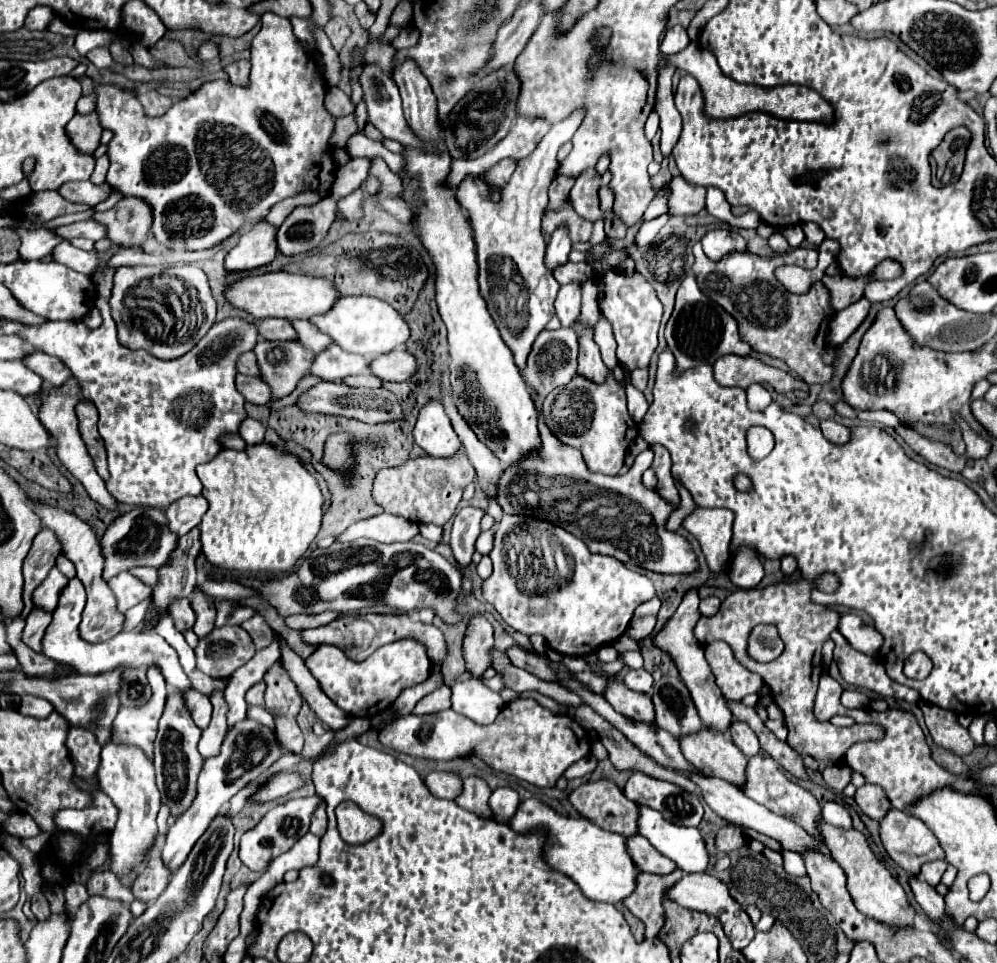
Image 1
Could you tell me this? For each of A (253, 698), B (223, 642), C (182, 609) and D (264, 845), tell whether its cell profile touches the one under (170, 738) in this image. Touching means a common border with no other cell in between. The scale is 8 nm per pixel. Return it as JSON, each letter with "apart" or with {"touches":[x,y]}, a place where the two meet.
{"A":"apart","B":"apart","C":"apart","D":"apart"}

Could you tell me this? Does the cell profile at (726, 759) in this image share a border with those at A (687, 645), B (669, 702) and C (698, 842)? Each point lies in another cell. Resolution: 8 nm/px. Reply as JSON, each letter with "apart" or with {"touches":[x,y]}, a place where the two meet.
{"A":{"touches":[714,729]},"B":{"touches":[690,734]},"C":"apart"}

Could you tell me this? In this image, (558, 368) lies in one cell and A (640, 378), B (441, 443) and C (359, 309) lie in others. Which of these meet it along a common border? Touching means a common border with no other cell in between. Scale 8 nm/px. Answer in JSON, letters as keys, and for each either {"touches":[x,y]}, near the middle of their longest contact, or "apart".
{"A":"apart","B":"apart","C":"apart"}

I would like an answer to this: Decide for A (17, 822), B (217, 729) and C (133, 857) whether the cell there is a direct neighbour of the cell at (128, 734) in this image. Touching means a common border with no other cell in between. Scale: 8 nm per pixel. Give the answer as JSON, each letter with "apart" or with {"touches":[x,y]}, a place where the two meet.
{"A":"apart","B":"apart","C":{"touches":[131,744]}}

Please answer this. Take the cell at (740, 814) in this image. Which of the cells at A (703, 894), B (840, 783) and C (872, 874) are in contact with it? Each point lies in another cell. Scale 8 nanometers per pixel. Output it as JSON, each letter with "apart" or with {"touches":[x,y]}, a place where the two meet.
{"A":"apart","B":"apart","C":{"touches":[827,847]}}

